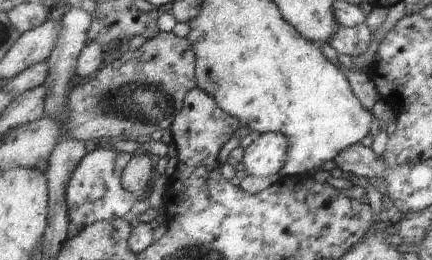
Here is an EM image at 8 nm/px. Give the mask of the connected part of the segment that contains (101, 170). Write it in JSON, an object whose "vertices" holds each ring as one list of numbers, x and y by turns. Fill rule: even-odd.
{"vertices":[[91,148,80,162,68,183,66,198,70,220,79,229,100,221,113,221,129,217,137,195,123,185,123,172,132,160,134,153]]}

